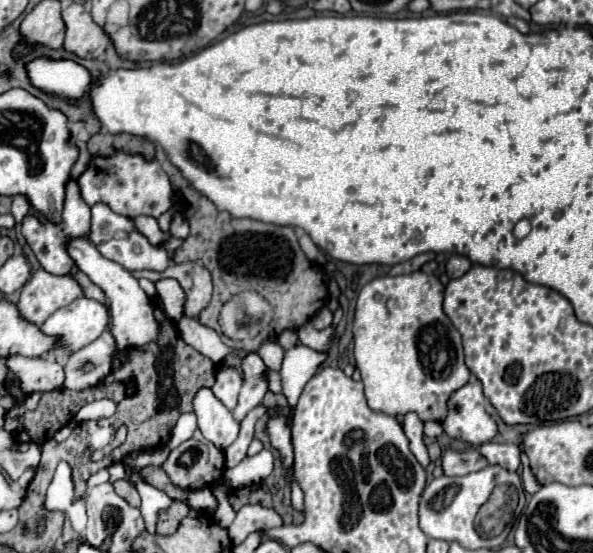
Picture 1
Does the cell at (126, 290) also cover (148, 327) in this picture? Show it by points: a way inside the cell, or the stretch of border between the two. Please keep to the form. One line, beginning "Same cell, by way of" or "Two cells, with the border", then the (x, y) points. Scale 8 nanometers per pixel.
Same cell, by way of (134, 309)

